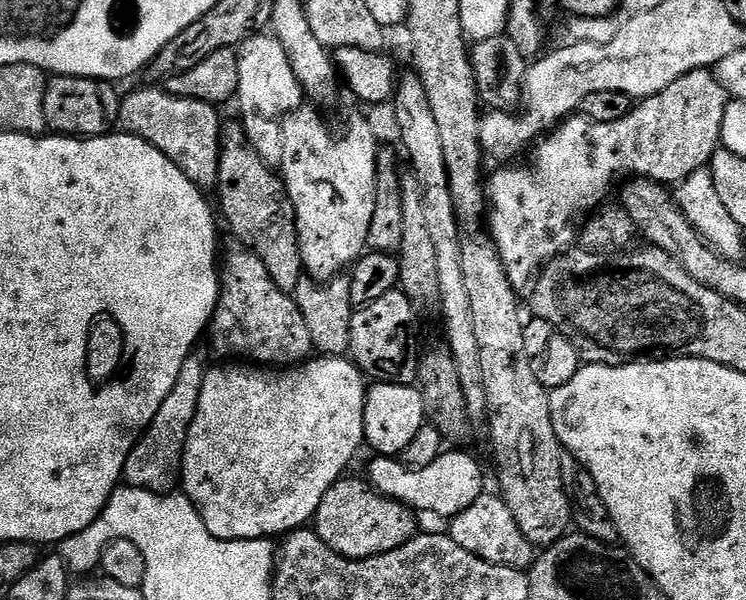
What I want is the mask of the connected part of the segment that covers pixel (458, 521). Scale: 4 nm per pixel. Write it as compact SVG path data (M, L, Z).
M499 495L479 496L474 503L451 517L450 524L452 524L450 535L453 542L462 546L462 550L470 550L470 554L491 564L513 570L519 570L519 568L527 570L532 567L538 555L534 545L525 538L522 530L518 530L518 522L514 522L514 514L510 506Z

